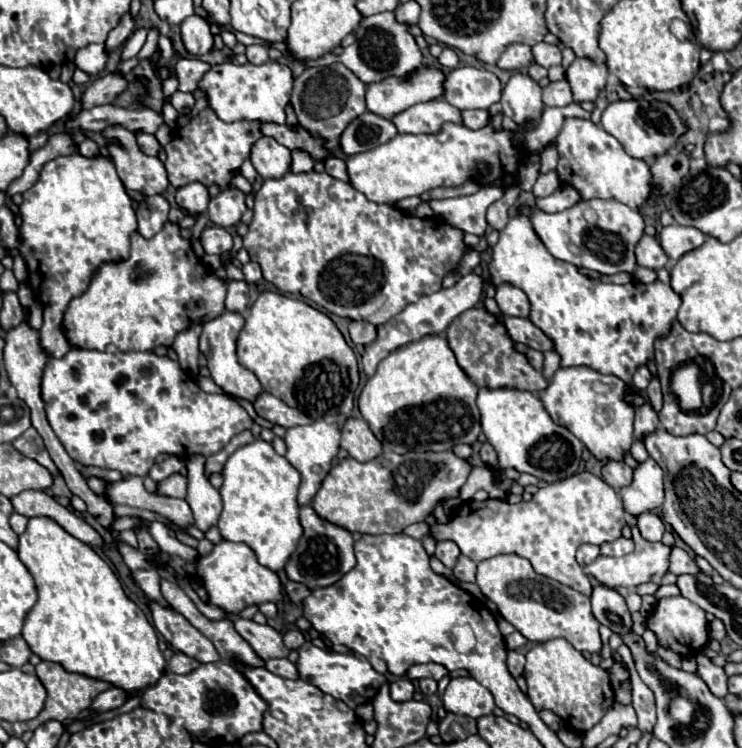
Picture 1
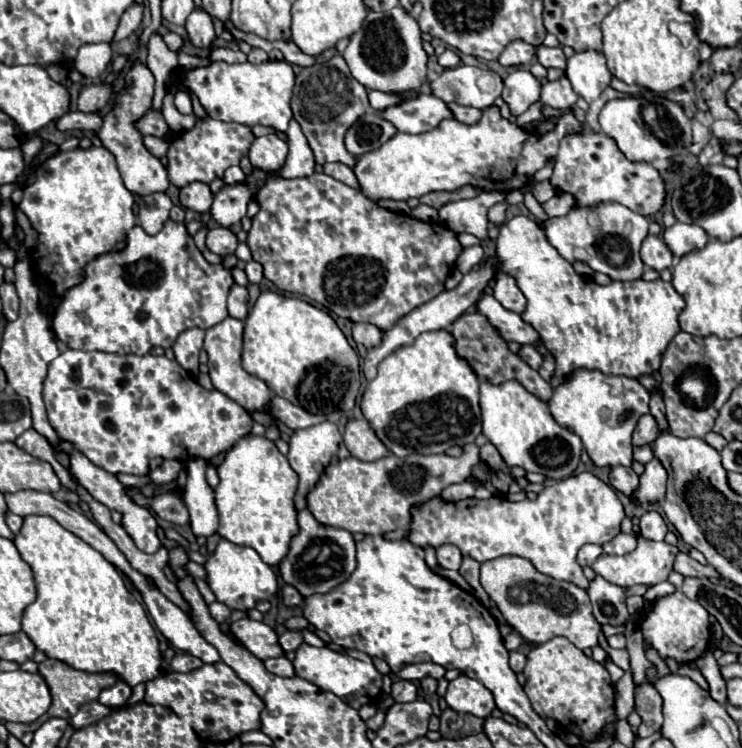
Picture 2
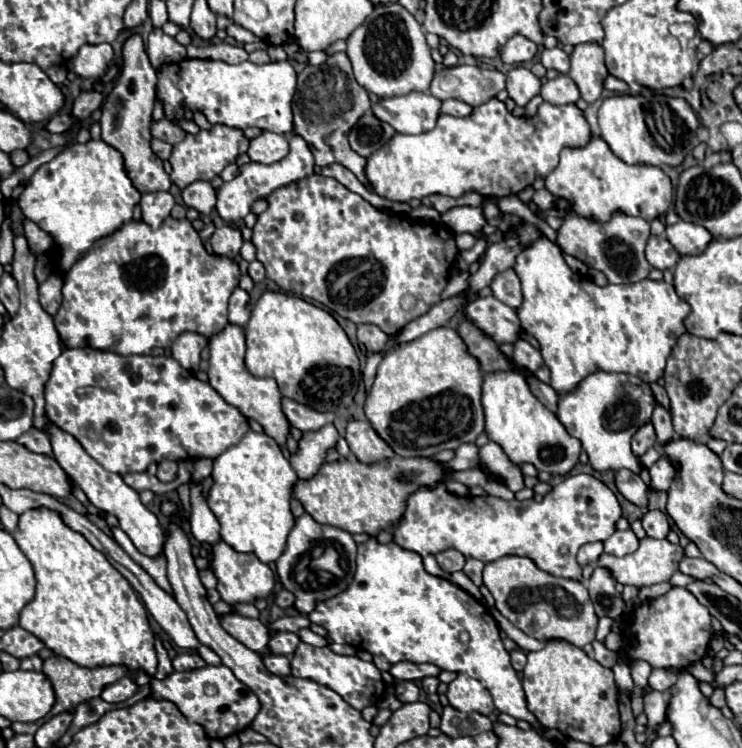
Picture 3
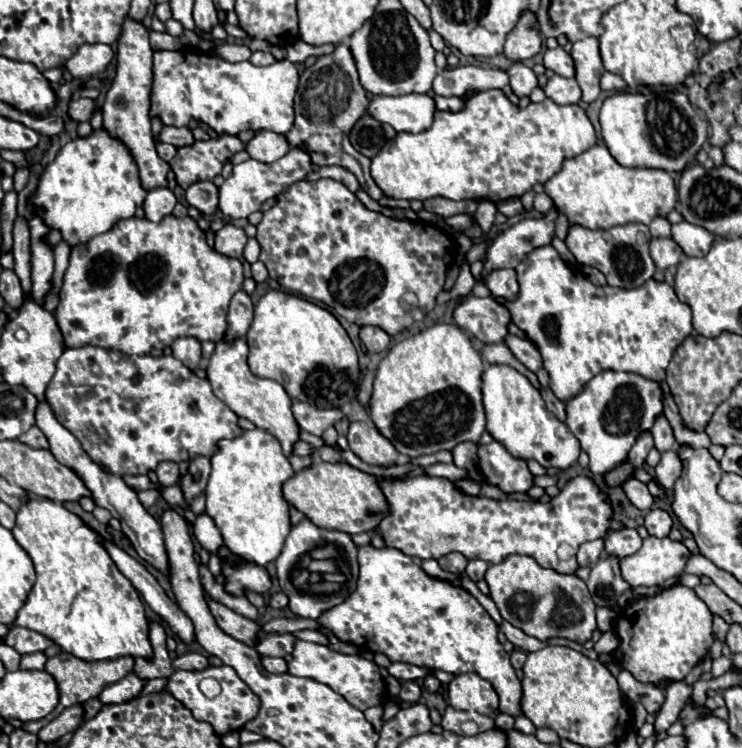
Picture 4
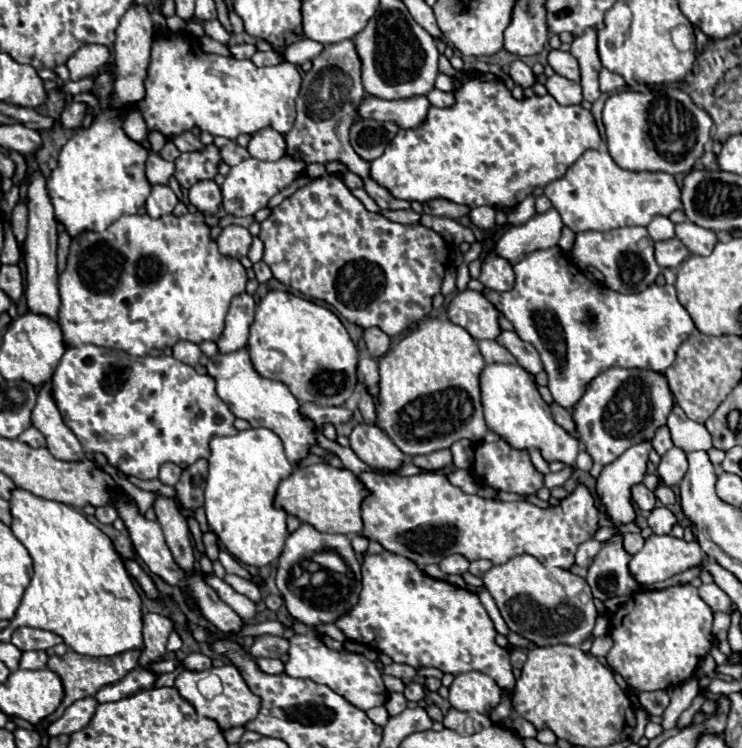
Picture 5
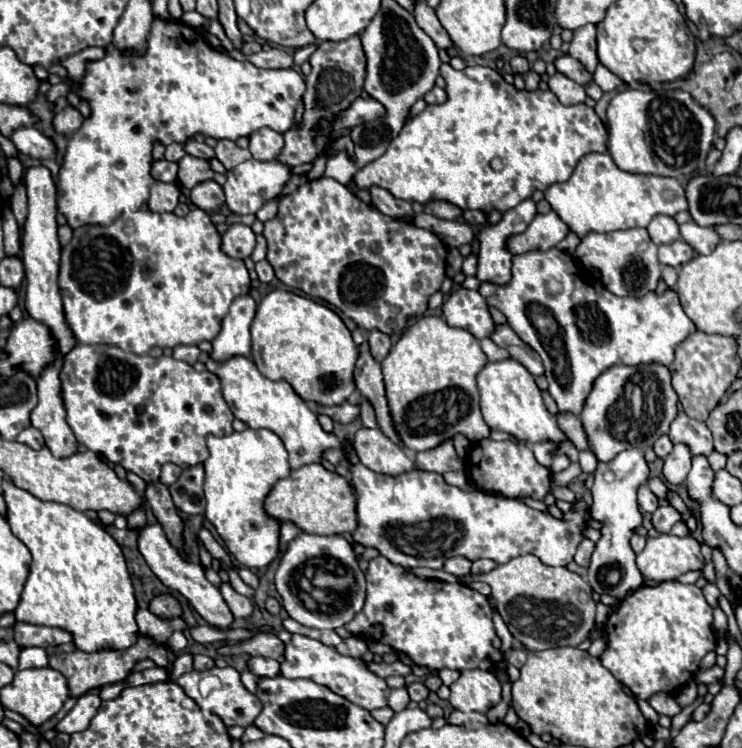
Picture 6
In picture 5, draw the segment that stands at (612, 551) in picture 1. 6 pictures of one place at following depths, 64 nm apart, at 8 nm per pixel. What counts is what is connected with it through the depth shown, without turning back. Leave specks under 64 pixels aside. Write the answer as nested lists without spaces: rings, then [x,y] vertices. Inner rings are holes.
[[[624,534],[624,548],[630,554],[636,554],[644,546],[644,538],[640,534]]]

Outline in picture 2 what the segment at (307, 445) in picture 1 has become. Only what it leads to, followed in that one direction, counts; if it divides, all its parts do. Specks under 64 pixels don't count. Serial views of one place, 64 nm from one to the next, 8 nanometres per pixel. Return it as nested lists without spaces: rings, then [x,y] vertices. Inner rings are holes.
[[[322,422],[292,434],[288,462],[300,478],[298,492],[294,496],[296,512],[306,508],[306,492],[314,488],[324,468],[330,464],[330,458],[338,452],[340,442],[342,436],[332,422]]]

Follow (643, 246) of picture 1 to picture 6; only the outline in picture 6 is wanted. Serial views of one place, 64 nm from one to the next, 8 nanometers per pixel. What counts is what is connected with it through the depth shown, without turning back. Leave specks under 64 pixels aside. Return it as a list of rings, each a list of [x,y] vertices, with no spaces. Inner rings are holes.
[[[676,240],[670,246],[668,244],[658,246],[658,260],[662,264],[678,268],[678,266],[682,266],[684,262],[688,262],[692,258],[694,258],[694,248],[684,240]]]

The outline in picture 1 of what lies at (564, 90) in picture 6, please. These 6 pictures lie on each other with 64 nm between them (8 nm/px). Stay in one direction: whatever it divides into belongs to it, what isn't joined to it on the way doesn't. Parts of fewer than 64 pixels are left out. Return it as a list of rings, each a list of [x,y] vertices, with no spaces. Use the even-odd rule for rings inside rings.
[[[566,80],[560,82],[548,82],[542,88],[542,102],[546,106],[568,106],[574,102],[570,84]]]

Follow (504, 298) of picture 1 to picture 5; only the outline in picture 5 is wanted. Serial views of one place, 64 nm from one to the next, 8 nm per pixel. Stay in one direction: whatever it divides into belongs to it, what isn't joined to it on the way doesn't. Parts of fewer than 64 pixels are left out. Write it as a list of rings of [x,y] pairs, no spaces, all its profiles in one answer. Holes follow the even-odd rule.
[[[492,250],[486,254],[486,258],[482,262],[482,272],[480,272],[478,280],[486,288],[492,288],[496,292],[504,292],[514,286],[514,272],[512,272],[512,266],[508,264],[508,260],[504,260],[502,256],[498,256]]]

